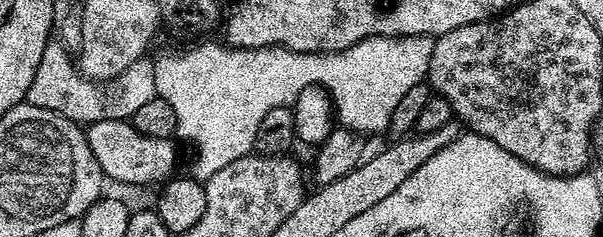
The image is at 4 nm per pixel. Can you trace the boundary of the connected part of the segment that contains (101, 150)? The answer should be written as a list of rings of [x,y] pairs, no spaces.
[[[128,120],[95,121],[84,128],[84,134],[91,153],[109,181],[117,180],[120,184],[152,184],[155,180],[167,181],[177,171],[173,141],[166,137],[148,137]]]

